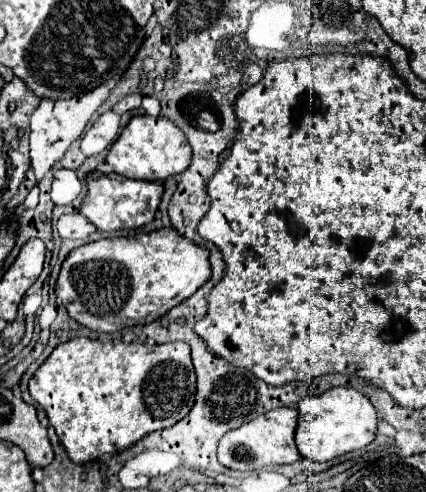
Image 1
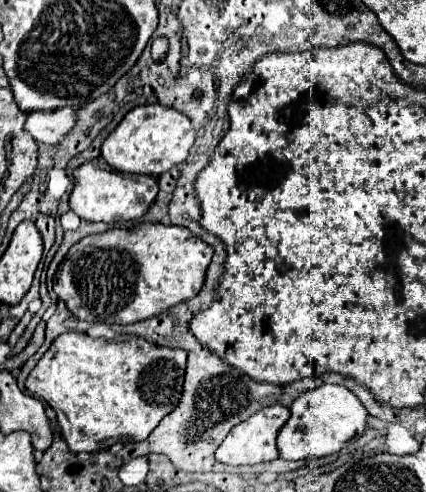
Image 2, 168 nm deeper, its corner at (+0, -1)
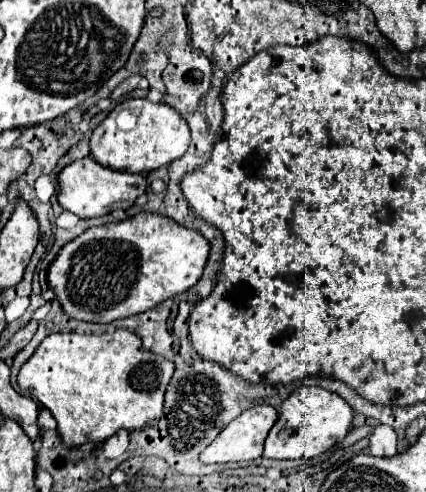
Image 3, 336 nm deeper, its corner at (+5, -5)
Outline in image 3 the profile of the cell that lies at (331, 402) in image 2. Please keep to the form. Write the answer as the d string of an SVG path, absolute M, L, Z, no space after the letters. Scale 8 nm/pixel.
M302 385L280 407L280 417L264 443L268 459L312 459L340 443L352 429L354 409L336 393L322 387Z

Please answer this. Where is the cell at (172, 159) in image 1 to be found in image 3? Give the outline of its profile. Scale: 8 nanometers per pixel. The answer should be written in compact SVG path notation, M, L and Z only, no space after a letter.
M128 99L116 105L112 113L92 131L90 153L102 167L128 173L150 173L180 159L186 153L188 143L188 123L176 109L148 99Z

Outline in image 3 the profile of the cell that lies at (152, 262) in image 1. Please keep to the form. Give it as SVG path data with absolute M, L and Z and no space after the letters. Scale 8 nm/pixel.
M140 213L120 223L92 227L66 243L48 269L48 285L72 319L112 323L194 287L202 277L208 251L210 245L198 231L176 225L164 215Z

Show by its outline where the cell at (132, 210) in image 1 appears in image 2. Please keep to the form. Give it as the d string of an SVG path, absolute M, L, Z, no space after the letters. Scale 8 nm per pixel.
M89 161L73 171L73 191L69 195L69 205L85 221L133 221L151 207L157 191L157 181L151 175L123 175L121 171Z

